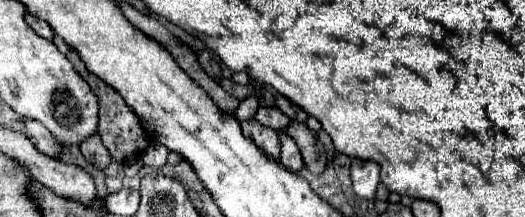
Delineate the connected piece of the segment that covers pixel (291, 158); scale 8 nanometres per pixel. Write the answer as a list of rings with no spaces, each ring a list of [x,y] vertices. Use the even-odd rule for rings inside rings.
[[[284,133],[280,135],[280,139],[282,139],[282,157],[280,157],[280,161],[282,161],[282,165],[284,165],[286,169],[290,169],[290,171],[296,173],[296,171],[302,167],[300,151],[296,151],[296,149],[298,149],[296,143],[294,143],[290,137],[286,137]]]

